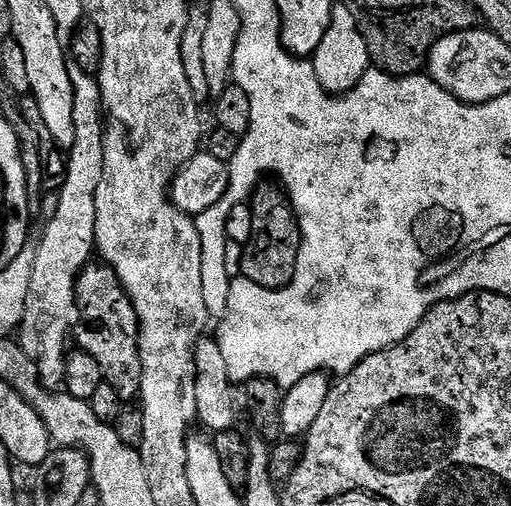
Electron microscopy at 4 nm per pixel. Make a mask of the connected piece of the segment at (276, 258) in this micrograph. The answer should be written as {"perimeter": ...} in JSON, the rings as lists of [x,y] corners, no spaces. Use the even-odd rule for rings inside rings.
{"perimeter":[[[278,182],[260,183],[249,202],[253,213],[253,233],[249,241],[243,244],[242,278],[253,285],[264,287],[266,291],[279,291],[290,285],[297,269],[297,257],[303,244],[299,219],[291,207],[287,192]]]}

